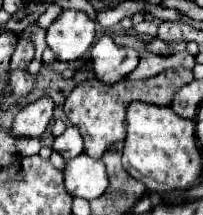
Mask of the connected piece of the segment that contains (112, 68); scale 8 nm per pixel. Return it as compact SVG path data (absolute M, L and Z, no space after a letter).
M100 36L100 40L92 46L90 54L94 64L94 74L104 84L122 82L130 72L136 70L140 62L136 50L116 46L110 36Z

